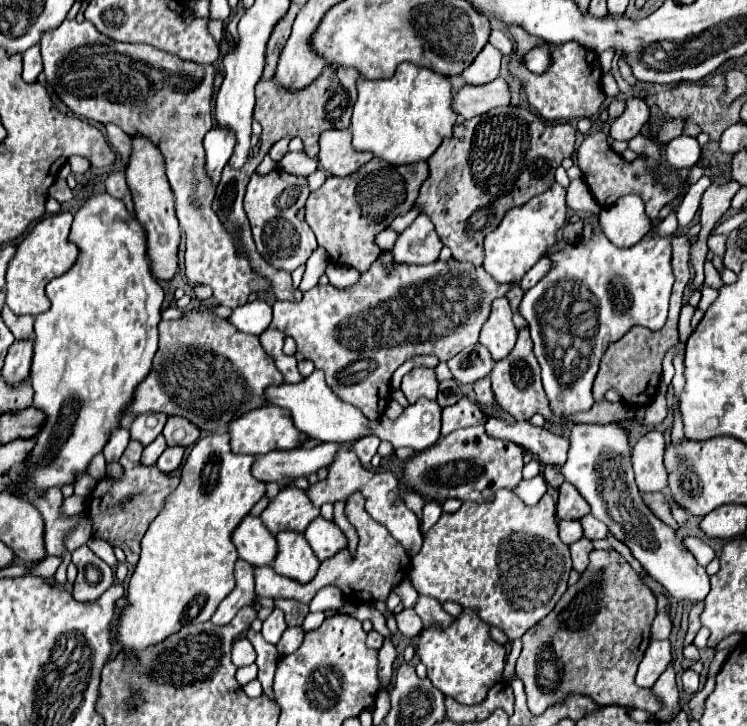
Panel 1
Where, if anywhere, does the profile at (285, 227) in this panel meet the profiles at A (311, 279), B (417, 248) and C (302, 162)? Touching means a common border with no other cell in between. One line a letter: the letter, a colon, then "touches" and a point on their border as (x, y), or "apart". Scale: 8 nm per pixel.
A: touches (310, 255)
B: apart
C: touches (290, 172)

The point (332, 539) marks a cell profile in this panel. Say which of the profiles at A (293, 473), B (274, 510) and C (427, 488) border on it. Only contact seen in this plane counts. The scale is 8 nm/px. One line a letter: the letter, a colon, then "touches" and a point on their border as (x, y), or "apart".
A: apart
B: touches (311, 522)
C: apart

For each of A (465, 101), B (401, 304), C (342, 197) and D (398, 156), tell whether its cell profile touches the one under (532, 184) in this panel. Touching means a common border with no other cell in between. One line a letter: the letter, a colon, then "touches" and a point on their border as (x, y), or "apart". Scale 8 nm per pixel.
A: touches (487, 111)
B: touches (466, 261)
C: touches (423, 181)
D: touches (443, 141)

